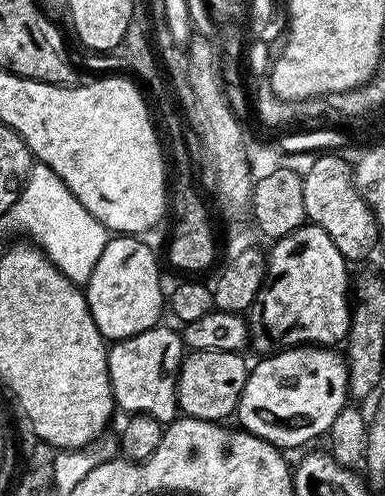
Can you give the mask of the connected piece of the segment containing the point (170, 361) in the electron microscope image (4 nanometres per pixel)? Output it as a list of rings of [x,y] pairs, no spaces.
[[[157,325],[134,337],[117,339],[108,349],[110,385],[116,398],[117,408],[124,413],[149,415],[165,425],[178,417],[176,379],[184,364],[186,348],[184,336],[172,327]]]

